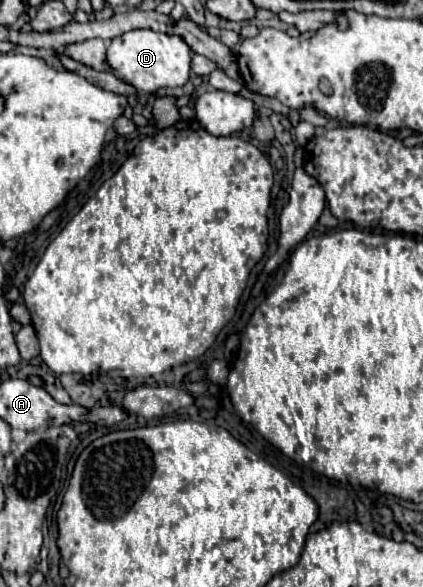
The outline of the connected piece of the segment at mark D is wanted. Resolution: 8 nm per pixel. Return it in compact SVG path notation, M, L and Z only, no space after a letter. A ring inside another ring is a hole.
M130 30L122 36L114 38L108 46L108 64L112 70L140 92L152 94L160 88L176 88L188 82L190 78L190 46L182 40L182 36L172 36L154 30Z

